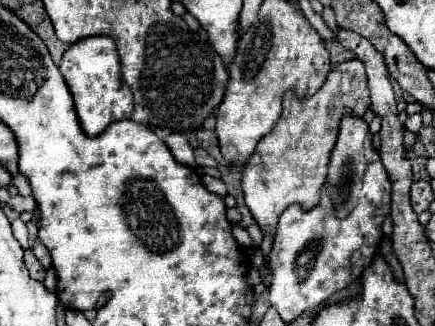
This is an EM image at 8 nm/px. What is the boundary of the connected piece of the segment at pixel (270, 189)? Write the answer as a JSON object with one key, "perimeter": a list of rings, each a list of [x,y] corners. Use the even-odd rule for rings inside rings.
{"perimeter":[[[348,60],[338,64],[324,86],[310,98],[298,98],[294,92],[284,94],[284,110],[274,128],[262,136],[254,154],[242,170],[244,202],[260,224],[262,232],[274,232],[278,216],[290,204],[310,208],[318,204],[320,190],[326,182],[330,152],[338,140],[340,120],[344,116],[364,116],[370,108],[370,92],[366,84],[364,64]]]}

